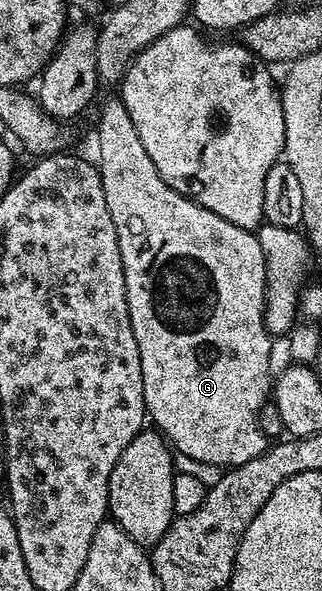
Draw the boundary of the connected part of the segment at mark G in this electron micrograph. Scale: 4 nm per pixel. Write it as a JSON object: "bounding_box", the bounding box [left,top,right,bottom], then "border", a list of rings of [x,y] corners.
{"bounding_box":[97,94,274,470],"border":[[[113,94],[110,100],[101,104],[101,113],[97,116],[97,169],[101,171],[103,195],[107,197],[107,210],[111,210],[111,222],[115,222],[115,234],[119,238],[119,254],[123,258],[123,278],[127,286],[127,306],[131,314],[131,330],[135,330],[135,342],[139,342],[139,362],[143,366],[143,398],[145,410],[150,421],[155,423],[156,431],[176,451],[185,455],[186,461],[194,460],[197,464],[214,464],[217,470],[237,468],[243,462],[251,462],[251,458],[259,458],[269,447],[270,437],[265,436],[257,425],[260,408],[271,396],[271,372],[269,363],[273,360],[274,337],[265,328],[265,290],[267,266],[264,258],[264,247],[259,244],[256,231],[240,228],[227,218],[219,218],[202,204],[194,202],[190,197],[179,194],[163,182],[159,170],[155,170],[155,162],[147,150],[143,150],[143,142],[139,142],[139,130],[135,130],[135,122],[131,122],[131,114],[127,114],[127,106],[120,95]]]}

